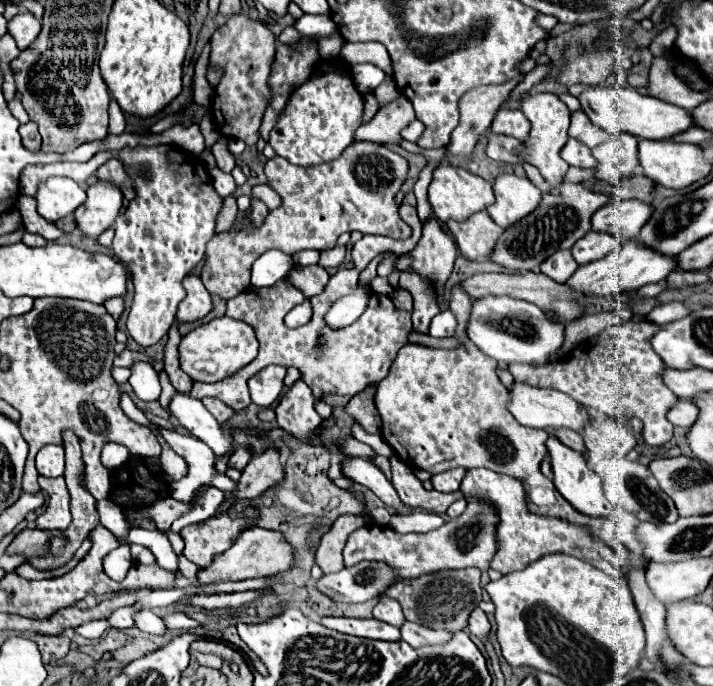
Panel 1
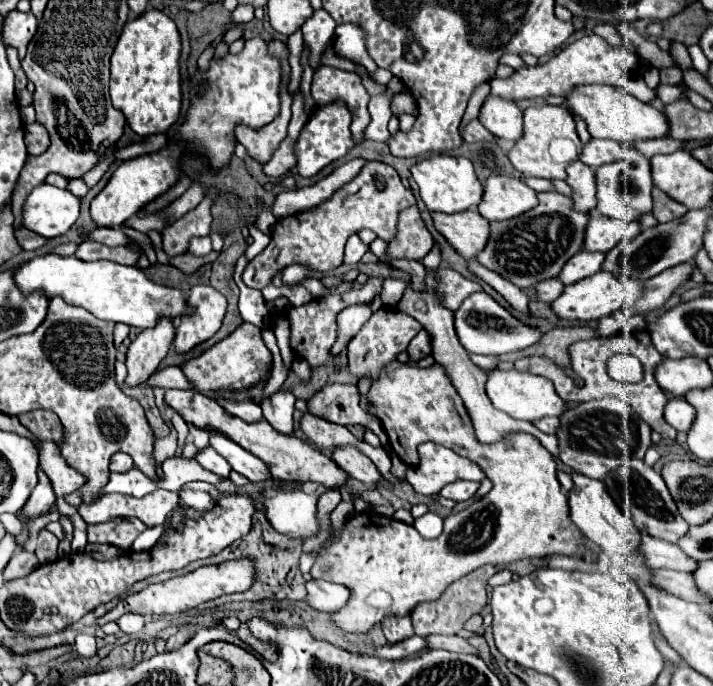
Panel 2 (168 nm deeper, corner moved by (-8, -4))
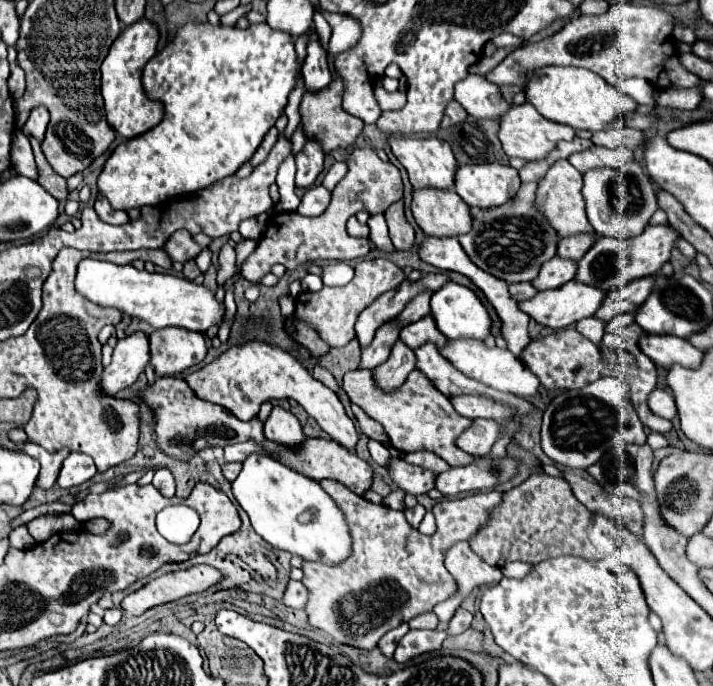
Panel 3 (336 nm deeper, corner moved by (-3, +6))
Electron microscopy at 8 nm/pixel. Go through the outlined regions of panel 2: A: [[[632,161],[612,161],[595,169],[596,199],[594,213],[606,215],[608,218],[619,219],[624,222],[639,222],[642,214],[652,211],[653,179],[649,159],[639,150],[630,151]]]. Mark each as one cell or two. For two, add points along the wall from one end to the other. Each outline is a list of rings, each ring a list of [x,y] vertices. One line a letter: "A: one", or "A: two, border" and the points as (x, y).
A: one

